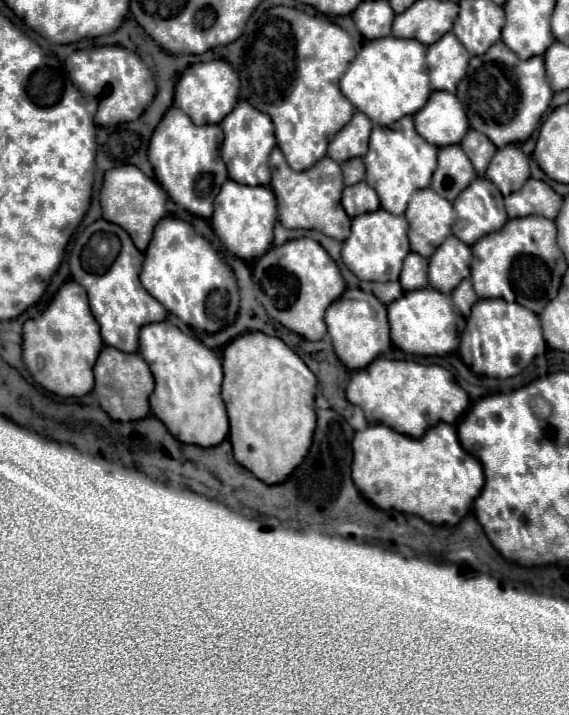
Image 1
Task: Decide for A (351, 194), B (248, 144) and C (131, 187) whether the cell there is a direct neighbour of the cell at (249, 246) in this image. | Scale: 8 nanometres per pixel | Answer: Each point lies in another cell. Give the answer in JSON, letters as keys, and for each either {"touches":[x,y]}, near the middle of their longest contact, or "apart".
{"A":"apart","B":{"touches":[246,184]},"C":"apart"}

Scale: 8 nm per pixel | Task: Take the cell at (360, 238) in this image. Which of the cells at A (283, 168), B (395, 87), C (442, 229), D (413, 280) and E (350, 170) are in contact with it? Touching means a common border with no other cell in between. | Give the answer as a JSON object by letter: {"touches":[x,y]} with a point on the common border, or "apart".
{"A":{"touches":[349,230]},"B":"apart","C":{"touches":[407,232]},"D":{"touches":[401,265]},"E":"apart"}

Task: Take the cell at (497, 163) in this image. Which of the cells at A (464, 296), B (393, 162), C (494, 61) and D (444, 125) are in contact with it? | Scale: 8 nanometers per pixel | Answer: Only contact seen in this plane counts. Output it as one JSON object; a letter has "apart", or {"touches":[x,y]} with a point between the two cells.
{"A":"apart","B":"apart","C":{"touches":[508,144]},"D":"apart"}

